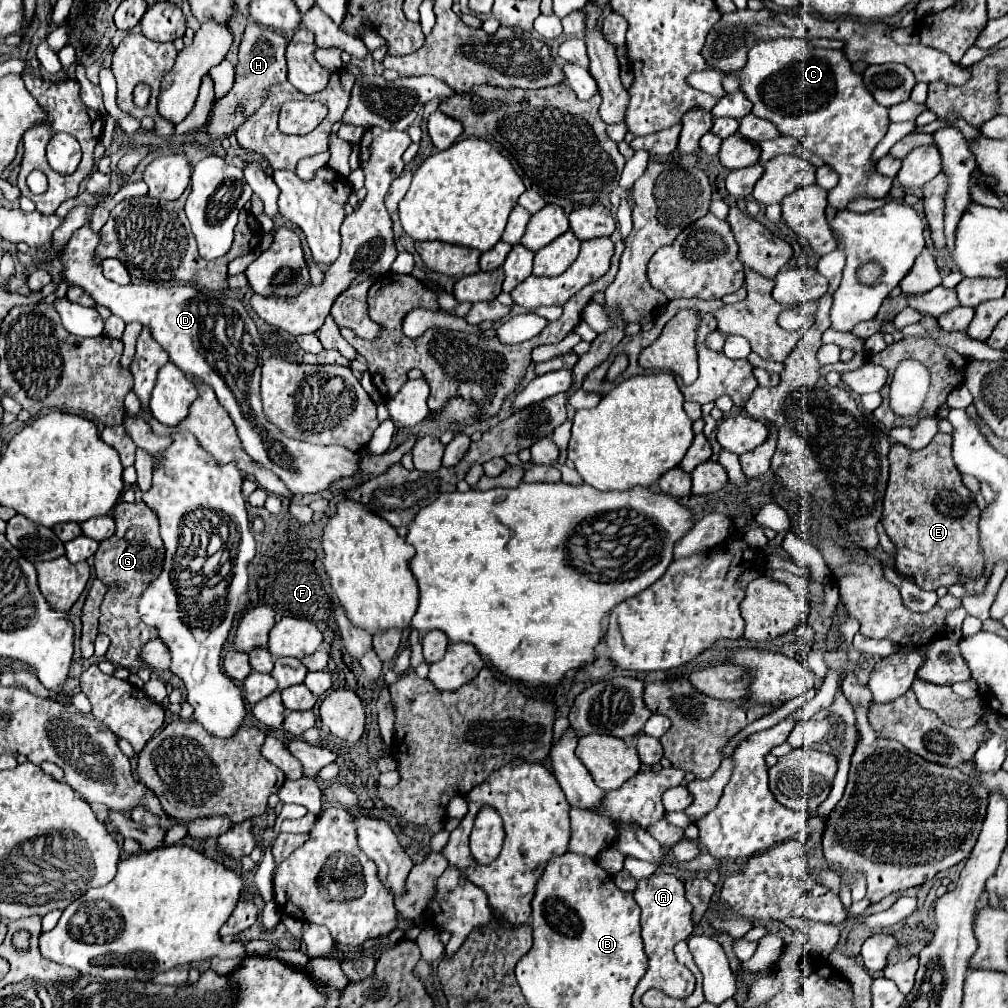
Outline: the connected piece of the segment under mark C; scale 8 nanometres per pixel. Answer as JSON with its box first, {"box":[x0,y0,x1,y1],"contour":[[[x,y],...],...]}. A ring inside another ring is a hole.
{"box":[740,39,892,211],"contour":[[[774,39],[754,45],[748,53],[748,63],[740,71],[740,89],[752,101],[752,113],[756,117],[772,121],[782,135],[796,137],[808,151],[820,155],[828,167],[832,167],[840,181],[834,189],[828,191],[828,205],[836,211],[846,209],[846,205],[858,197],[882,199],[892,187],[892,179],[880,175],[874,167],[872,151],[882,141],[888,131],[890,117],[888,107],[882,107],[874,101],[870,91],[862,83],[862,75],[852,71],[850,61],[842,51],[820,49],[808,45],[804,39]]]}

